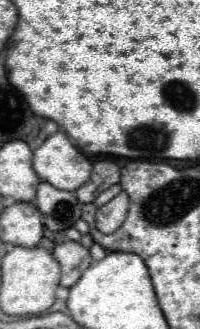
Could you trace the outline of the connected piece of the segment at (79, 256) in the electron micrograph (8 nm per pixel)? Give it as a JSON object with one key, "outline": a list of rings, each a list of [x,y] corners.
{"outline":[[[72,240],[56,244],[54,258],[62,266],[62,280],[60,280],[60,284],[66,286],[66,288],[74,286],[80,280],[82,272],[92,264],[88,248],[84,248],[78,242],[72,242]]]}

